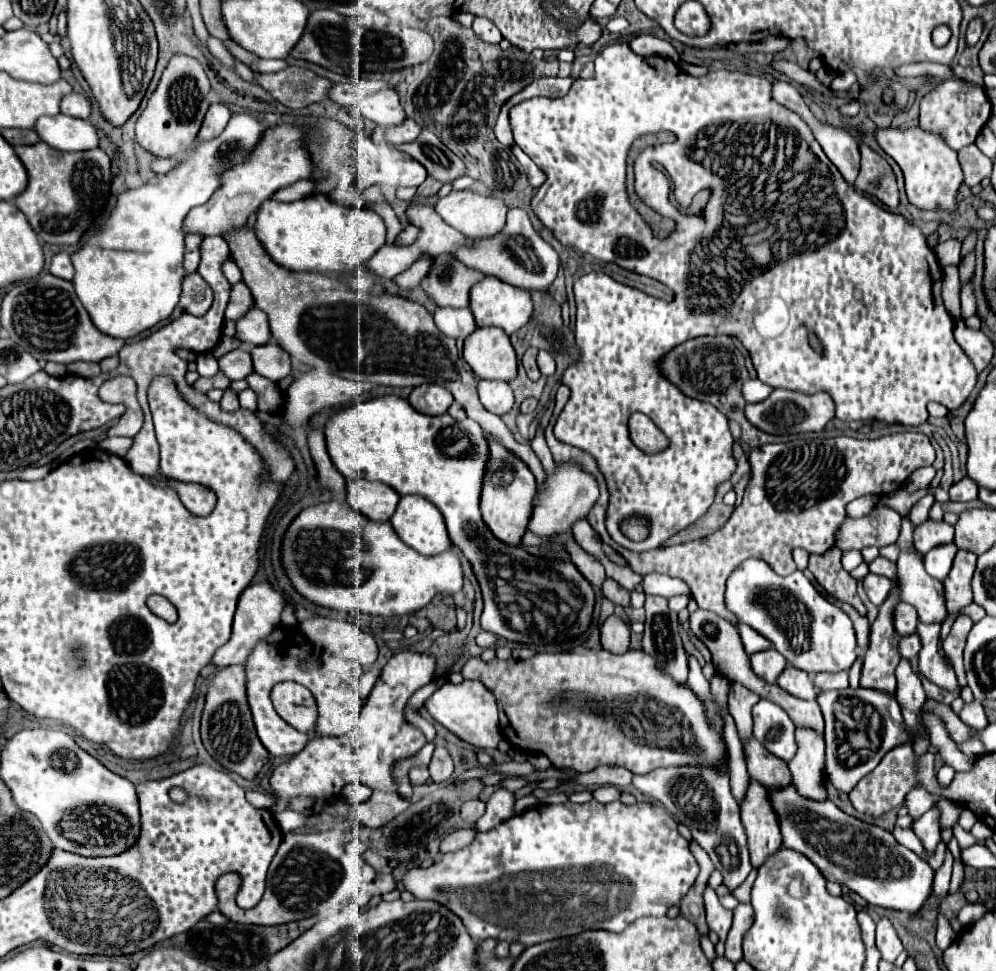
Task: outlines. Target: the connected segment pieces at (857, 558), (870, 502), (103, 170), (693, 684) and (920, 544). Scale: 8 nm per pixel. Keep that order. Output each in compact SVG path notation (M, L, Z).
M852 550L852 552L844 552L842 554L842 564L846 566L846 570L854 570L854 568L858 568L862 562L864 562L864 558L862 558L862 554L858 552L858 550Z
M868 494L868 496L862 496L862 498L852 500L852 502L846 506L846 510L848 510L848 514L850 514L850 516L860 518L860 516L870 514L870 512L872 512L872 508L876 506L876 502L878 502L878 498L876 498L874 494Z
M46 142L14 148L28 170L28 186L16 196L16 206L28 218L42 242L76 246L96 220L104 218L110 200L110 156L102 148L86 152L58 152Z
M688 654L688 664L690 664L690 676L688 676L690 688L698 694L698 698L708 700L710 698L710 690L708 690L708 680L702 674L702 666L698 664L698 660L692 654Z
M926 520L924 524L916 526L914 530L914 546L926 554L932 548L936 548L938 544L952 544L954 542L954 526L942 522L934 522L934 520Z

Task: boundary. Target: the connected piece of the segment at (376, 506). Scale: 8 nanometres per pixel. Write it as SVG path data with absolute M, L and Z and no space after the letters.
M350 480L348 482L348 502L350 506L368 516L374 522L390 520L398 506L400 494L394 492L388 484L368 482L368 480Z

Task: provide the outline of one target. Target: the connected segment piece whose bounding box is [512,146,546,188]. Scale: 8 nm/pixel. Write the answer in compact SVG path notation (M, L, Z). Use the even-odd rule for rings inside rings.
M512 146L512 152L516 154L516 158L520 160L520 164L524 166L524 172L526 172L526 176L528 176L528 180L530 180L530 184L534 186L534 188L538 188L538 186L542 186L544 182L546 182L546 174L534 164L534 160L530 160L530 156L526 156L518 146Z

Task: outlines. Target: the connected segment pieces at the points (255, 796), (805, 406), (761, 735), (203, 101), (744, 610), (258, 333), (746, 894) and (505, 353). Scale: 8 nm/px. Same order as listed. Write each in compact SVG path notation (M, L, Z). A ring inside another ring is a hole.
M246 792L246 800L256 808L270 808L274 804L274 798L262 792Z
M774 390L774 394L758 404L748 404L744 410L746 418L760 430L764 432L772 432L772 434L798 434L798 432L820 432L824 430L824 426L834 418L834 400L826 394L826 392L818 392L818 394L802 394L802 392L794 392L794 390Z
M760 700L754 710L754 738L774 756L778 756L784 762L790 762L798 750L796 744L796 726L794 722L786 716L786 712L770 702L770 700Z
M174 54L162 72L162 78L152 92L146 110L136 120L136 142L156 156L182 156L196 140L204 114L210 106L210 80L196 58Z
M758 558L744 560L728 578L726 582L726 608L734 612L738 618L738 624L748 624L762 636L766 636L774 648L798 670L806 670L808 674L818 674L818 672L840 672L840 670L850 670L850 666L856 660L856 636L852 622L848 614L830 604L812 584L810 580L800 572L792 572L790 576L778 576L766 562Z
M252 306L246 316L242 316L236 322L236 338L244 346L260 346L272 340L272 332L268 326L268 316L258 310L258 306Z
M754 868L754 870L748 874L748 878L734 890L734 896L736 896L740 902L750 902L750 888L752 888L752 884L754 884L754 880L756 880L756 874L758 874L758 870Z
M476 328L464 342L464 360L478 378L512 382L518 376L516 352L502 328Z

